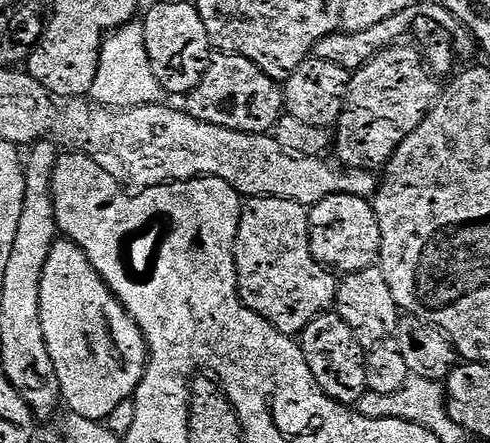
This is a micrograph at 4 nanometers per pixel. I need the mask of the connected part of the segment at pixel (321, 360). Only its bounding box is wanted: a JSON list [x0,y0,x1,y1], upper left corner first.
[301,311,368,407]

